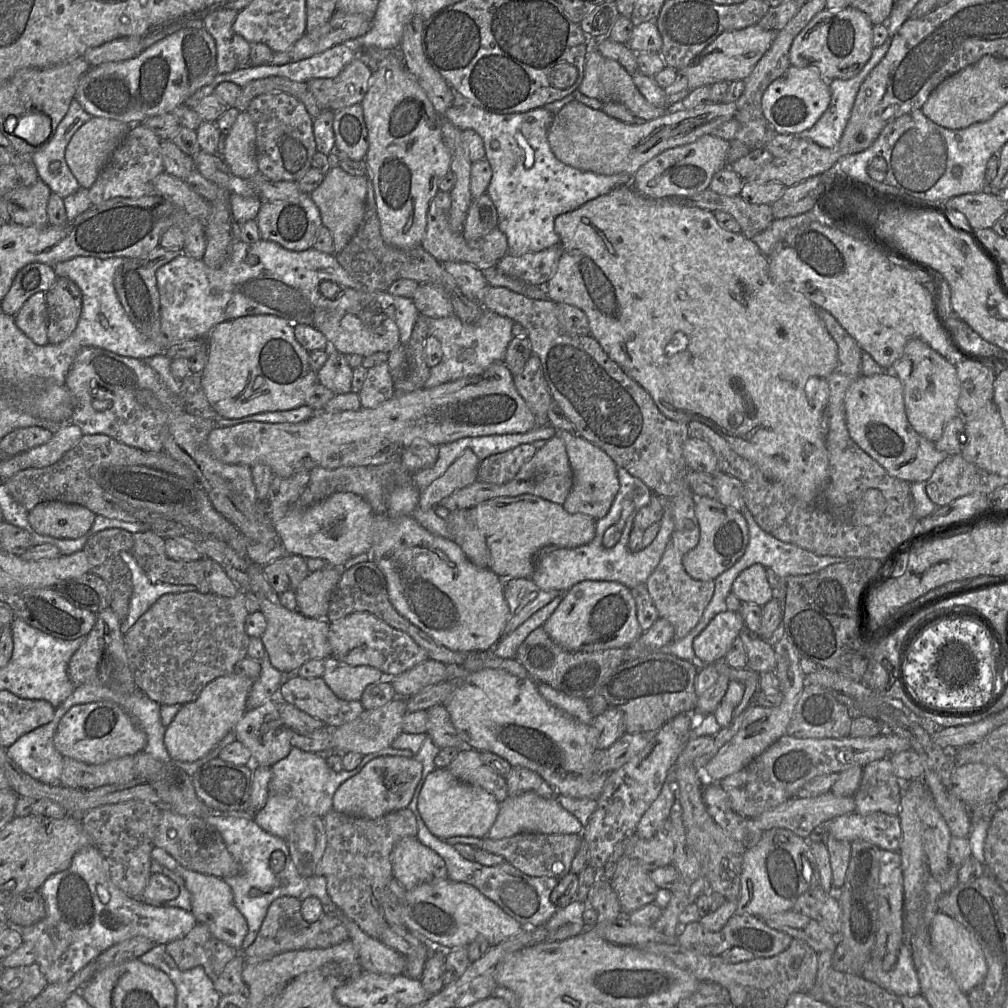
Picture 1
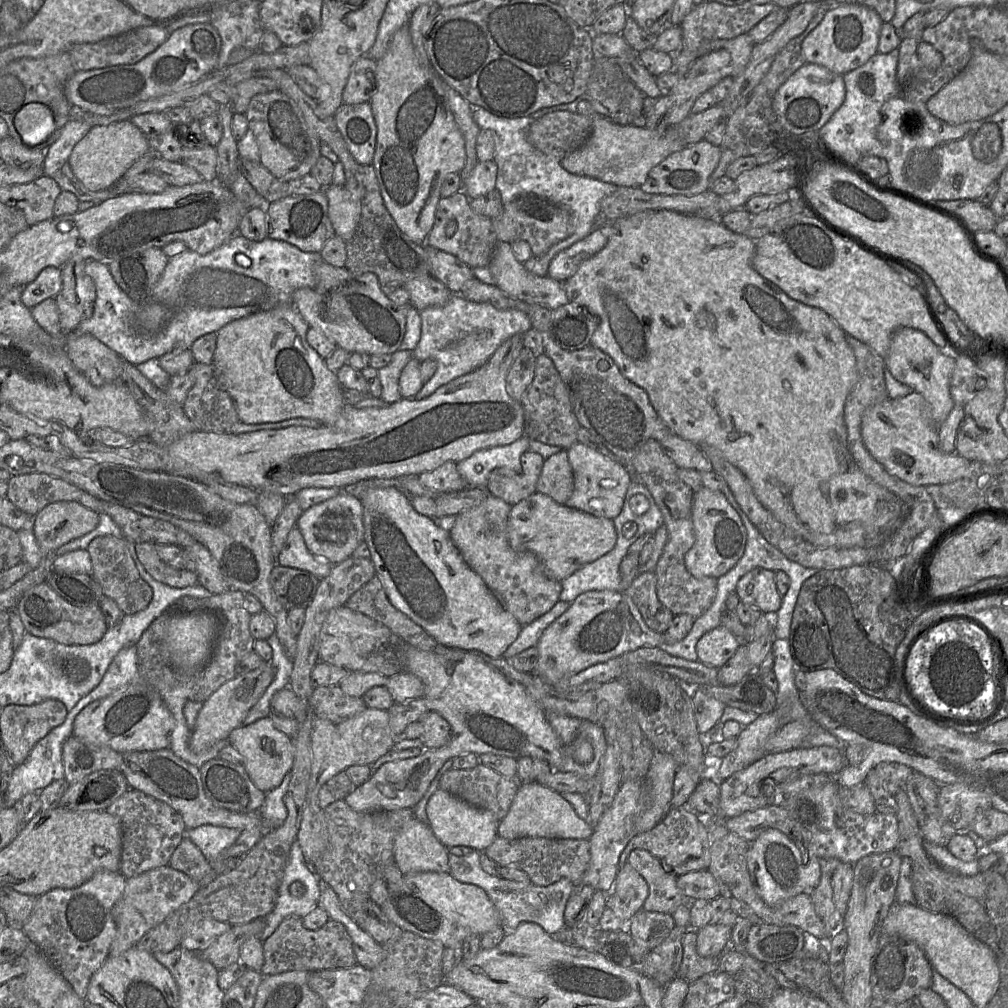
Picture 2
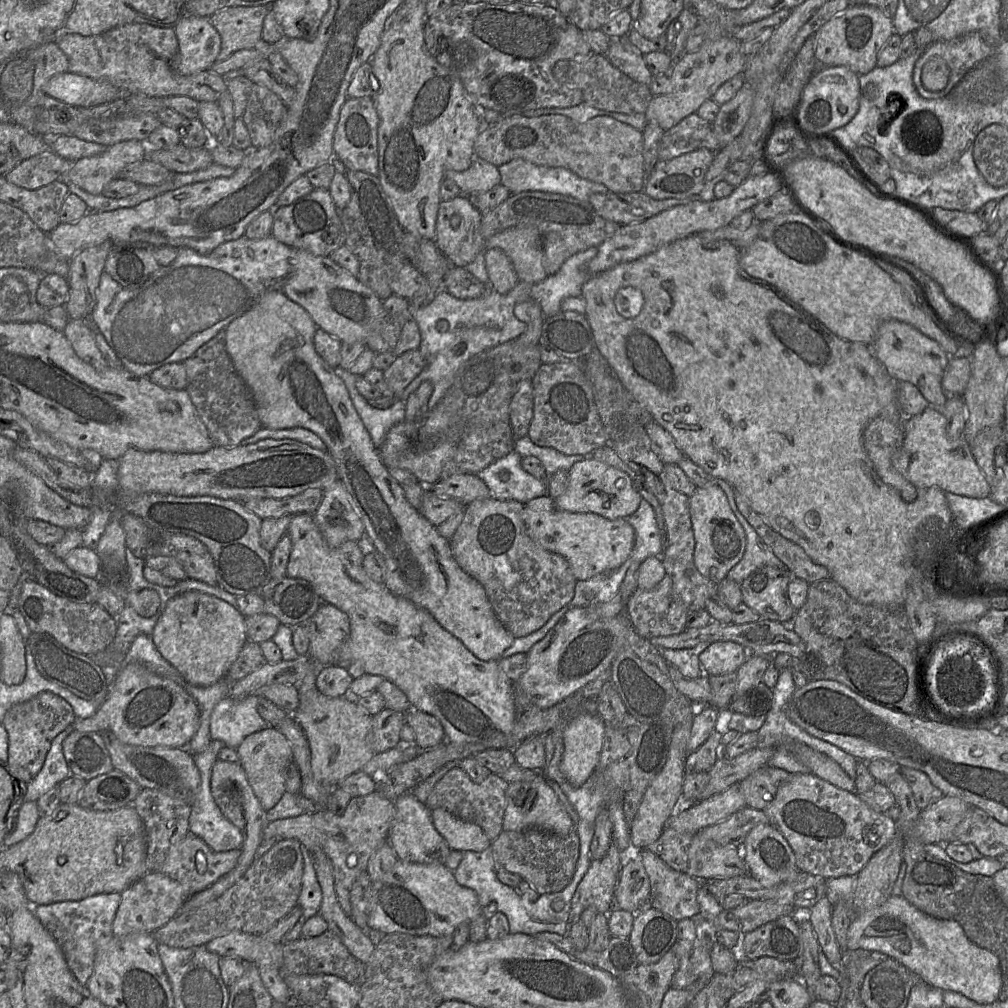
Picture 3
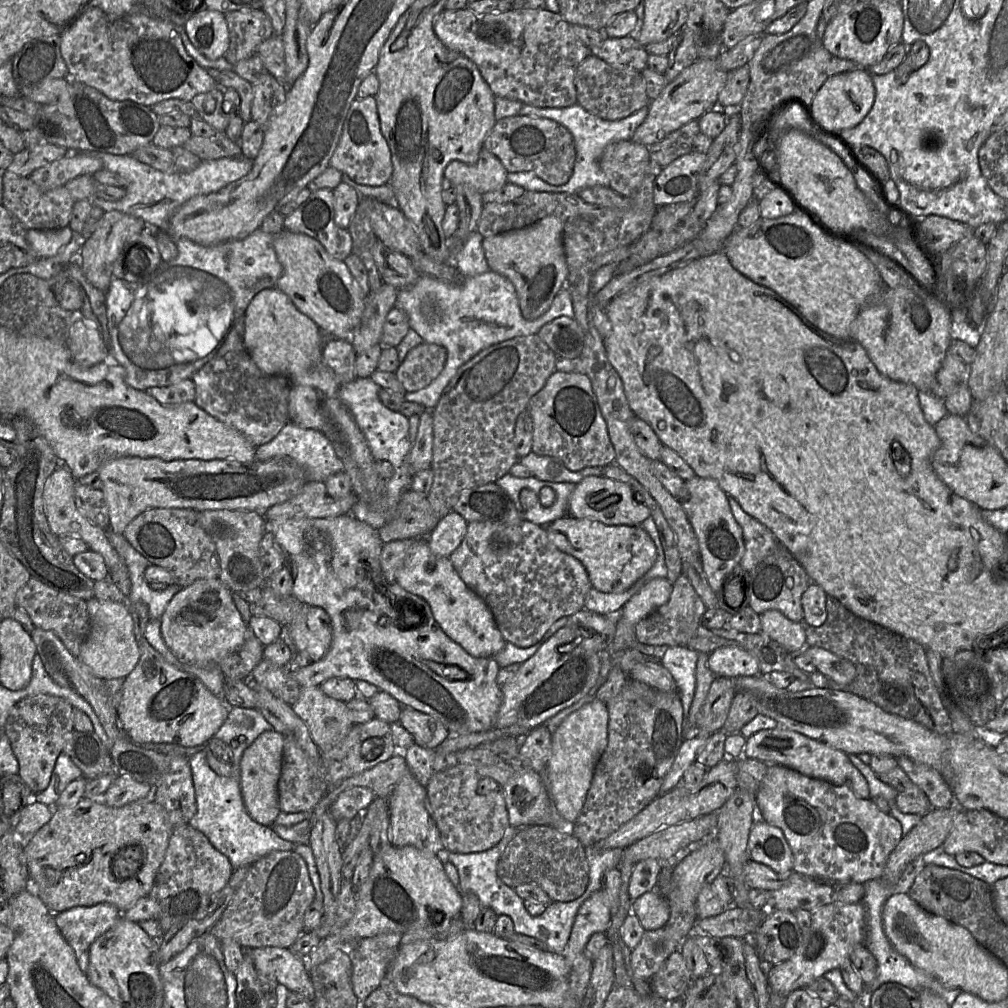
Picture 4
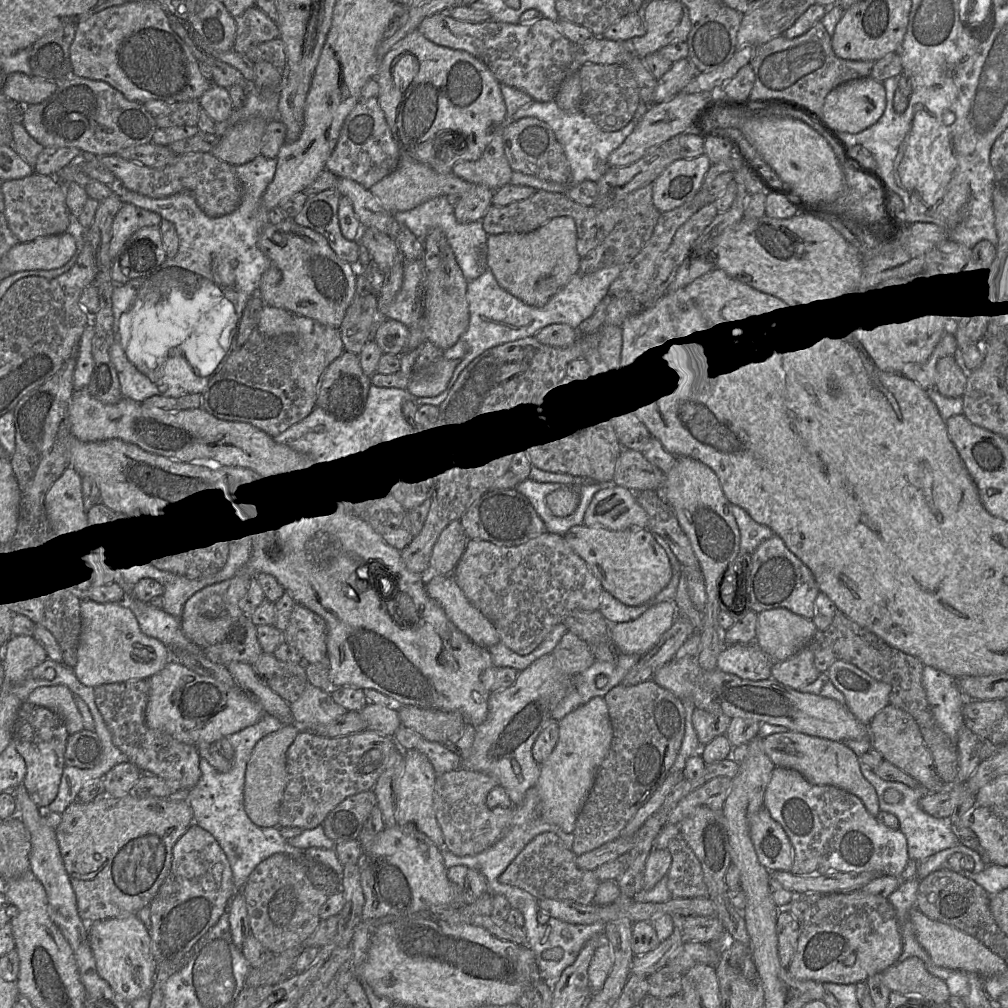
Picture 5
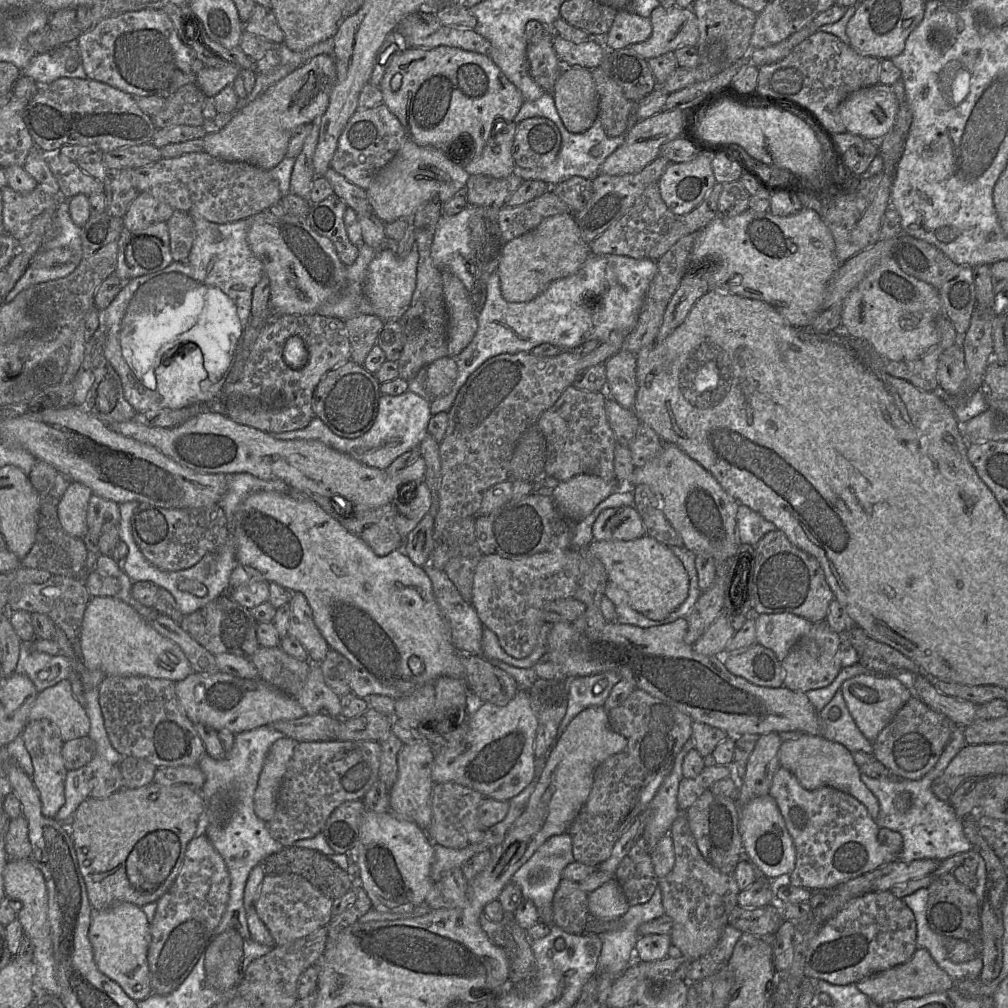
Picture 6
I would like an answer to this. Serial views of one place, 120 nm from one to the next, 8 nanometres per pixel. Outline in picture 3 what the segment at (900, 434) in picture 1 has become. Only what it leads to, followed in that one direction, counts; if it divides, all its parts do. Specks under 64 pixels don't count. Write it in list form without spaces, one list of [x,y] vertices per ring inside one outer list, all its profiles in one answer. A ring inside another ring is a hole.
[[[929,405],[922,413],[905,418],[903,444],[892,457],[892,463],[899,473],[916,488],[938,487],[944,492],[971,498],[990,497],[991,487],[972,454],[971,444],[964,439],[964,436],[958,439],[948,437],[947,422],[941,409]]]

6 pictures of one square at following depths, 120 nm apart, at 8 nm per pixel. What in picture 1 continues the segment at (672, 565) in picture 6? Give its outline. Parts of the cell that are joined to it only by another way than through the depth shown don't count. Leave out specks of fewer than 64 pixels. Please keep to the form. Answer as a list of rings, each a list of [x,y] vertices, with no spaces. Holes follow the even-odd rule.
[[[530,494],[493,498],[473,507],[473,511],[490,551],[489,570],[501,579],[530,579],[542,555],[555,549],[583,546],[595,536],[596,520],[569,514],[562,505]]]

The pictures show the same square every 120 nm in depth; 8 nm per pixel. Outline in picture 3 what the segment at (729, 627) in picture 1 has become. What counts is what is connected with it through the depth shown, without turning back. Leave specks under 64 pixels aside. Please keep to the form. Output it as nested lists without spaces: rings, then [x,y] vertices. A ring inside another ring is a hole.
[[[716,641],[699,655],[703,672],[707,675],[722,675],[737,672],[749,655],[741,644],[732,641]]]

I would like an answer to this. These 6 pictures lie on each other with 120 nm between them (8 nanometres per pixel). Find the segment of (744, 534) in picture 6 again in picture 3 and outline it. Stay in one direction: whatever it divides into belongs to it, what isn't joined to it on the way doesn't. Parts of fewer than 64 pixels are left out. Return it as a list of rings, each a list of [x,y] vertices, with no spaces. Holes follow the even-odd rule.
[[[714,479],[728,498],[729,505],[741,523],[746,534],[746,549],[742,559],[728,572],[727,578],[741,583],[749,574],[763,566],[787,569],[785,564],[774,554],[762,540],[756,530],[739,511],[733,487],[725,480]]]

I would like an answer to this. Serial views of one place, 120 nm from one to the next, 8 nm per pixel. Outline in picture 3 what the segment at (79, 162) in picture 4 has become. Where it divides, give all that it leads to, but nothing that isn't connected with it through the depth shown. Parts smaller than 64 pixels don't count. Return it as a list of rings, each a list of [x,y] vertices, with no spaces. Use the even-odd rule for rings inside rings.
[[[49,150],[21,161],[4,175],[5,179],[17,186],[36,190],[59,179],[71,169],[69,160]]]

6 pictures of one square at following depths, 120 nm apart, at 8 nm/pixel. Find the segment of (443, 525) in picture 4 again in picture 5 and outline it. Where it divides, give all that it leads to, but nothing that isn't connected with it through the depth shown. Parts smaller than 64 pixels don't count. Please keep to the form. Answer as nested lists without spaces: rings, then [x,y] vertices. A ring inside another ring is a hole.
[[[460,520],[450,522],[440,533],[430,557],[430,573],[450,575],[461,558],[467,534]]]

